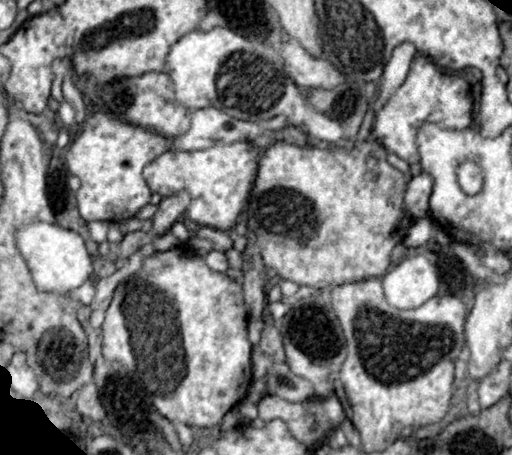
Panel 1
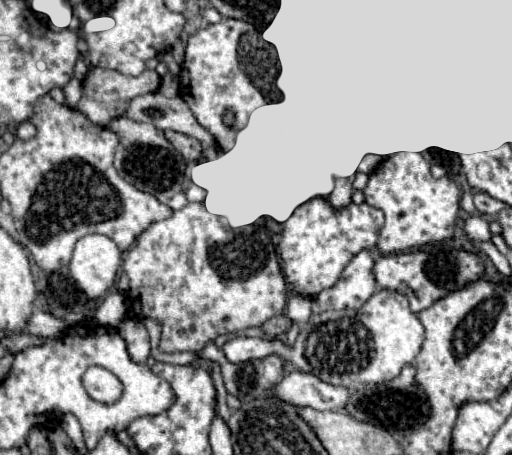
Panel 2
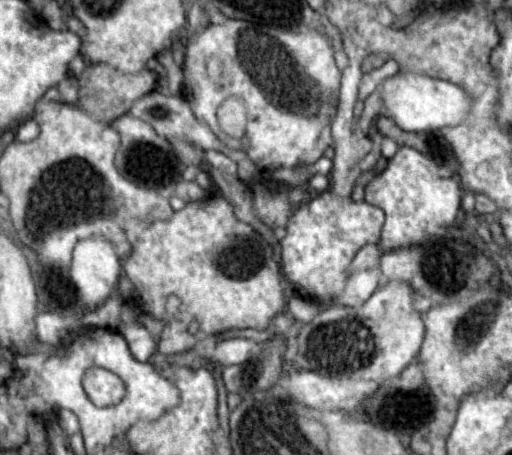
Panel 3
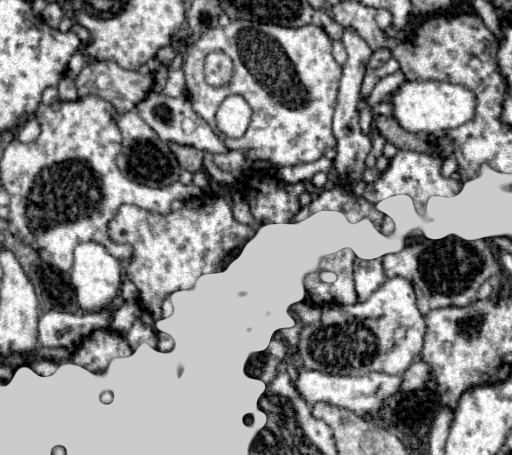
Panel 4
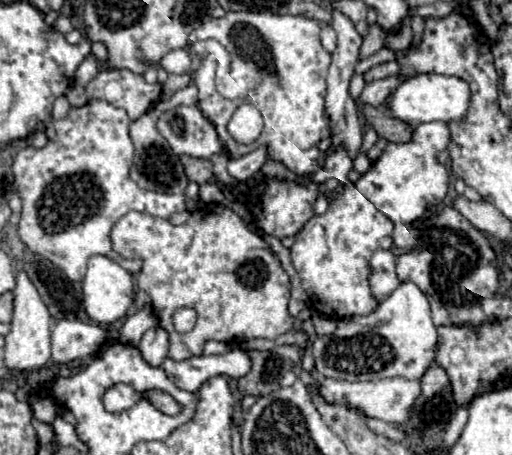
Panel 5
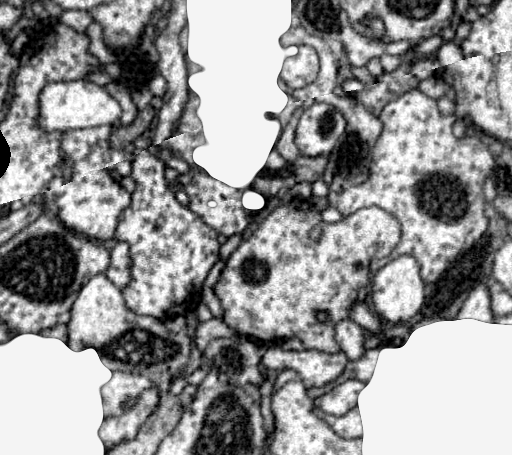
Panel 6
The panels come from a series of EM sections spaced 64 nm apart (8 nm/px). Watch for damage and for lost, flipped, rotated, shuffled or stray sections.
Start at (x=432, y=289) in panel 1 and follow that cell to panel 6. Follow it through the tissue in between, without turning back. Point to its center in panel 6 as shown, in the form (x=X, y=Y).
(x=397, y=293)

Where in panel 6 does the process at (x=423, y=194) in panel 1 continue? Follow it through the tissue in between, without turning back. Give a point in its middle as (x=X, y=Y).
(x=349, y=335)

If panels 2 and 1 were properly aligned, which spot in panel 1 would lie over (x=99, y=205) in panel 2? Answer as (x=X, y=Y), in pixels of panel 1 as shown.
(x=378, y=329)

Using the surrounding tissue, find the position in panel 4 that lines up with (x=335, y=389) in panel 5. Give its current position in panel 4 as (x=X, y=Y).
(x=324, y=380)

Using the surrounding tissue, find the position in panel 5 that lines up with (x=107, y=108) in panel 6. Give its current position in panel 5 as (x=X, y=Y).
(x=407, y=103)

